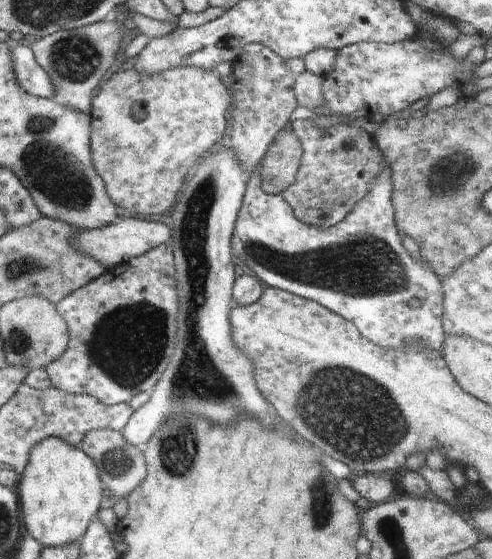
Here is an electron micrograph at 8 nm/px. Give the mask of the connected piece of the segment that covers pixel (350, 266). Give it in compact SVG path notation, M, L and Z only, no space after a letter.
M262 161L251 173L246 185L242 206L237 216L233 237L231 238L232 254L245 262L252 271L255 271L257 279L259 279L265 287L279 288L293 295L316 301L319 305L327 307L329 311L333 311L333 313L341 315L341 317L345 318L347 321L353 322L357 326L357 329L369 339L370 342L376 343L381 347L386 347L387 349L397 349L402 348L409 340L415 338L416 342L420 343L420 347L431 346L434 350L442 353L442 343L445 336L442 326L442 315L444 310L442 282L426 259L414 259L409 252L407 252L407 248L403 246L401 238L402 233L399 232L394 220L394 209L391 201L392 179L388 164L386 163L383 173L378 175L376 184L371 188L371 191L364 198L361 198L359 203L357 203L339 223L331 227L331 229L317 229L314 226L308 226L303 222L296 221L293 218L291 206L283 199L281 194L265 193L260 188L259 170L261 164Z

